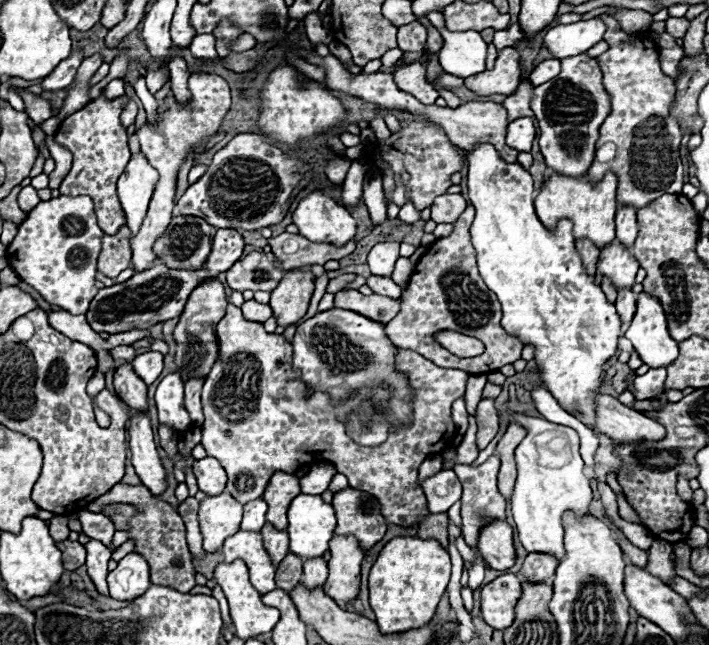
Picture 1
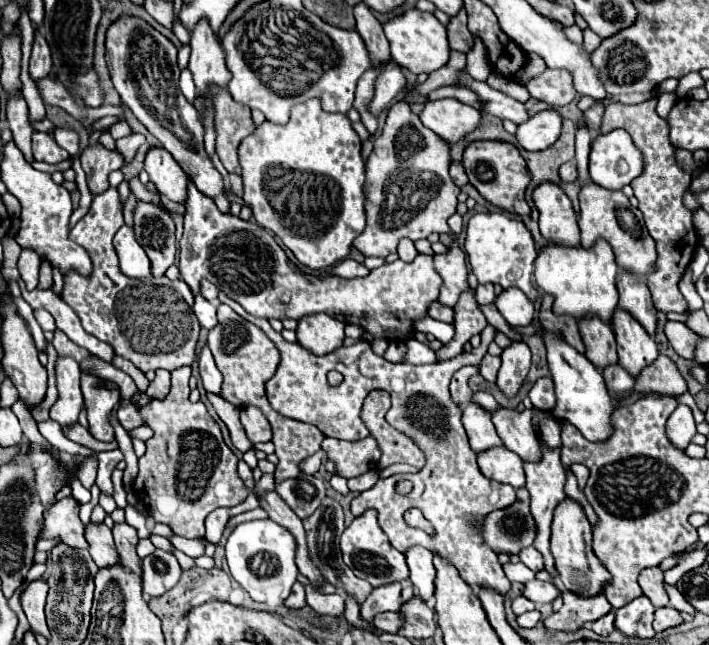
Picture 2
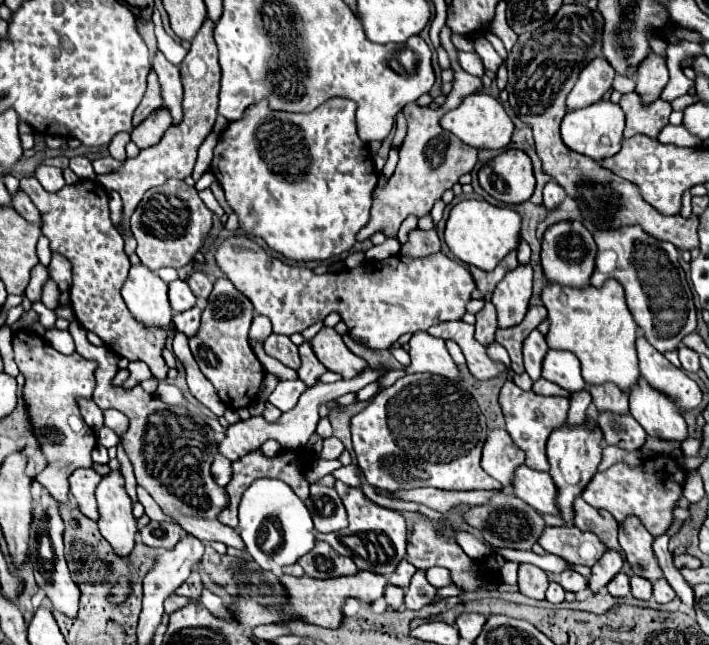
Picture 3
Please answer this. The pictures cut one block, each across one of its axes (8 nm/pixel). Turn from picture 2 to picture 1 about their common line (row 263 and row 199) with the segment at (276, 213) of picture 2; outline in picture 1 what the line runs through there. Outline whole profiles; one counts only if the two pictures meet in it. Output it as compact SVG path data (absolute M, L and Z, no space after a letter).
M314 188L298 202L292 212L292 224L298 228L298 234L306 236L310 242L342 246L356 236L356 220L320 188Z

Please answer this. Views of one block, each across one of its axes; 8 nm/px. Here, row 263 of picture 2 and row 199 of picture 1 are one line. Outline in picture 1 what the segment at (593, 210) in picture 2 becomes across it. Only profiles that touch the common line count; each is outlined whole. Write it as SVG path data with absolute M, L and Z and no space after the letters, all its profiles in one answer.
M604 12L602 16L608 24L604 40L610 48L598 56L598 62L604 74L604 86L612 96L612 112L600 126L596 150L606 142L614 142L617 152L606 164L594 158L588 168L588 180L596 184L608 170L614 172L618 176L618 204L640 210L662 194L680 194L684 186L684 164L680 160L682 132L678 122L670 118L676 86L674 80L662 72L658 46L654 42L646 40L642 34L630 36L622 32L612 12Z

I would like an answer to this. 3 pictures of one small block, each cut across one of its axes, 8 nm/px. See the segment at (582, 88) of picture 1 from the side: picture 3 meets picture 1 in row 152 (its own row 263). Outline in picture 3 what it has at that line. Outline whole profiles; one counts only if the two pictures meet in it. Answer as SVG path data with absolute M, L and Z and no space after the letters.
M580 218L552 224L542 236L542 266L550 282L572 288L588 286L590 276L594 272L594 258L596 258L596 242Z

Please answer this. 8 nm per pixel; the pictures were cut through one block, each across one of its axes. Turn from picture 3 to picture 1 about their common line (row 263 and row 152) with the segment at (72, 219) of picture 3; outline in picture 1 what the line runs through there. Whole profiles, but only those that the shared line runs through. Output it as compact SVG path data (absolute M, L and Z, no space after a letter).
M102 90L98 98L88 102L76 114L68 116L54 134L54 142L68 148L74 156L72 168L60 184L60 194L68 194L68 196L88 194L94 200L98 226L102 228L104 234L116 234L116 230L124 226L124 210L120 208L116 196L116 180L120 178L120 174L124 172L130 160L126 130L120 124L124 102L128 102L128 96L118 96L114 100L108 100Z

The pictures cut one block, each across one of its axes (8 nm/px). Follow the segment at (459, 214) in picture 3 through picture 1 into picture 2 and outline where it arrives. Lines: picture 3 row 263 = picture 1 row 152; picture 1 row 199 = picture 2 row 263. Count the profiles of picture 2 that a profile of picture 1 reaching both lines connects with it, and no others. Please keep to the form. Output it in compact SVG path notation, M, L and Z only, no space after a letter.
M474 214L466 226L464 242L468 262L480 284L492 282L502 288L516 286L526 294L532 294L532 272L534 260L538 256L534 238L520 218L508 218L504 214Z

